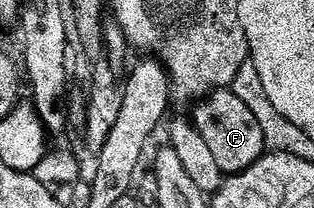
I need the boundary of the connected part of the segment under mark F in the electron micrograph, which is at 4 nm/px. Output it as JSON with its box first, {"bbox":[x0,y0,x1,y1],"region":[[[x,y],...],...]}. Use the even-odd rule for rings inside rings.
{"bbox":[191,90,266,176],"region":[[[231,90],[210,92],[197,106],[198,108],[191,113],[192,122],[199,134],[203,134],[208,149],[212,151],[218,167],[225,176],[249,169],[266,153],[263,129],[259,126],[255,114],[251,114],[251,109],[240,98],[235,98]]]}

